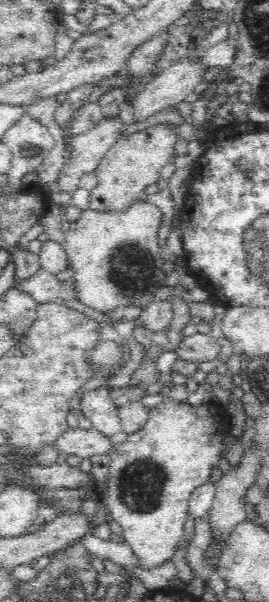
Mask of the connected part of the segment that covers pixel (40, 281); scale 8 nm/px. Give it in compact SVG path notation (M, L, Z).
M45 269L37 272L34 277L24 280L20 288L29 293L39 303L61 303L65 300L78 299L76 280L70 278L65 282L57 279L57 275Z

